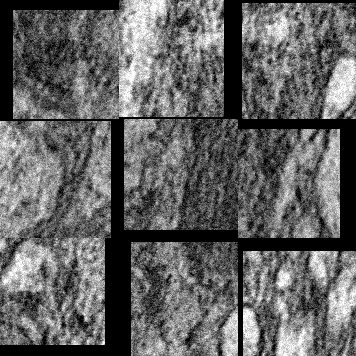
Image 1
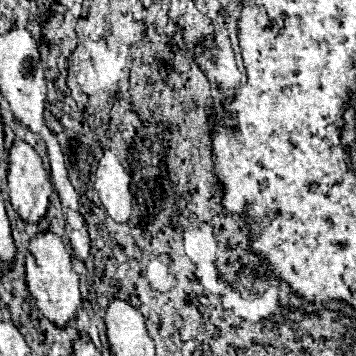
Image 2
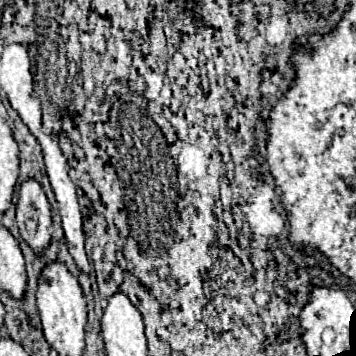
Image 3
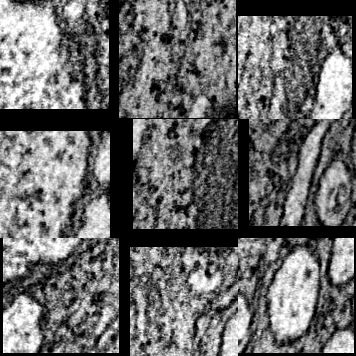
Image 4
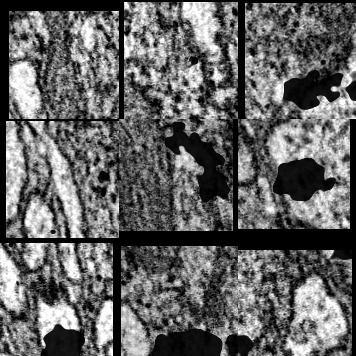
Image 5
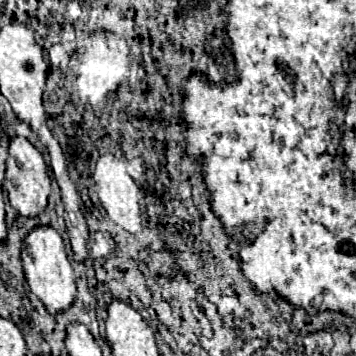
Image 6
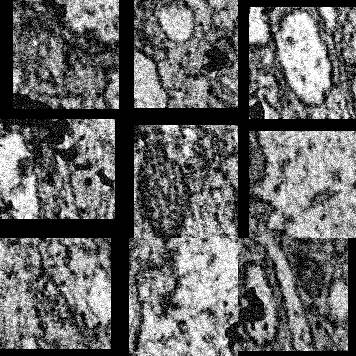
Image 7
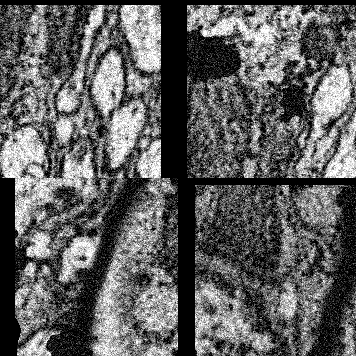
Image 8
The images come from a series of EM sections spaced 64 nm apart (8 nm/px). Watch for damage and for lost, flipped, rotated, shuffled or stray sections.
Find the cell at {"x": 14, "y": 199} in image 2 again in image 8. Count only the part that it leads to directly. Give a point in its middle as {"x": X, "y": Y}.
{"x": 107, "y": 90}

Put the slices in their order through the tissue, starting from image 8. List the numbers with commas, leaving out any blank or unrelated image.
8, 1, 5, 3, 4, 7, 2, 6

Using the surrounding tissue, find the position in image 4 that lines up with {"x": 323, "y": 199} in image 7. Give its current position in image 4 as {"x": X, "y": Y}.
{"x": 34, "y": 199}

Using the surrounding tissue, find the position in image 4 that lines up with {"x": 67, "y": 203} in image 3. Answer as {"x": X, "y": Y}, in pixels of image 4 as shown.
{"x": 299, "y": 191}

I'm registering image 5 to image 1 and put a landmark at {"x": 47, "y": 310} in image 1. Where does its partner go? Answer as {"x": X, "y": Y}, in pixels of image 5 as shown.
{"x": 290, "y": 334}

